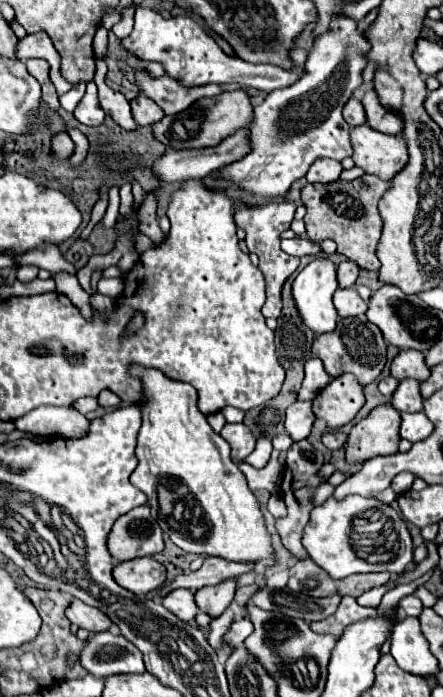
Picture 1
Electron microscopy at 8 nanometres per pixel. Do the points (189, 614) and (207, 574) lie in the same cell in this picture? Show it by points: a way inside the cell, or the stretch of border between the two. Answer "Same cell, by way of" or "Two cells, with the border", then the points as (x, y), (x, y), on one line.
Two cells, with the border (161, 597), (166, 596), (170, 591), (179, 588), (186, 588), (194, 591)

